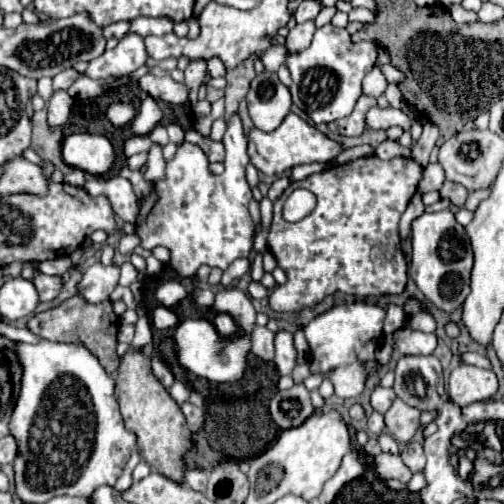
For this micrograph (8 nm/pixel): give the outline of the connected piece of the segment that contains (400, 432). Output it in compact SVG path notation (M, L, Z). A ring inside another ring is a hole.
M394 400L392 408L384 414L386 418L386 432L394 436L398 442L408 442L420 428L420 410L408 406L402 400Z

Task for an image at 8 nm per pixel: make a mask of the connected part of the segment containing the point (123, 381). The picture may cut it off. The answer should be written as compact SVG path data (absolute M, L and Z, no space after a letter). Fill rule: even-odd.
M128 352L122 356L116 374L116 400L120 404L126 428L136 434L140 456L148 466L162 476L170 476L176 484L184 482L184 454L194 446L192 432L186 426L180 406L172 400L166 388L156 380L150 368L150 358L142 352Z

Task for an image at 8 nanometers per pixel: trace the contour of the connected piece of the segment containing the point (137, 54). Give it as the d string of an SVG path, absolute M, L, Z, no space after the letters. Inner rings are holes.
M126 34L114 50L106 50L100 58L88 62L90 78L108 78L112 74L130 74L144 66L148 54L144 46L144 36Z

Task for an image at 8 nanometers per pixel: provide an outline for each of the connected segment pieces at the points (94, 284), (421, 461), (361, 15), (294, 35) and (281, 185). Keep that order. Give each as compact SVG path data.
M94 264L90 266L80 284L78 284L78 292L92 304L98 304L102 300L108 300L112 290L118 284L118 274L120 274L120 266L118 264Z
M410 442L406 444L406 448L400 452L404 464L412 470L412 472L424 472L424 466L426 466L426 456L424 456L424 450L422 450L422 444L418 442Z
M360 8L360 10L352 10L350 12L350 20L356 20L356 22L362 22L362 24L374 24L374 12L366 10L366 8Z
M312 20L306 22L306 24L296 24L296 26L290 30L288 38L286 38L288 50L298 52L298 50L308 48L308 46L310 46L310 40L312 40L312 26L314 26Z
M288 176L278 178L278 180L270 186L270 190L268 190L268 198L270 198L270 200L276 200L276 198L288 188L288 184L290 184L290 178L288 178Z

